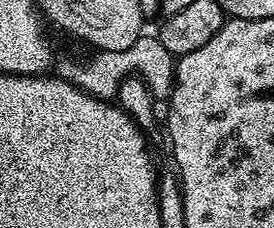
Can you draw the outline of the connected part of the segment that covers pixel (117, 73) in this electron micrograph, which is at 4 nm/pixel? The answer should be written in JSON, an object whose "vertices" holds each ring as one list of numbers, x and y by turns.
{"vertices":[[142,34,127,48,121,51,103,51,92,53,91,60,81,68,71,68,65,64,57,70,62,80,71,81,77,88,81,88,93,96,101,99,112,99,118,86,128,76,140,75,148,85,154,99,159,102,166,101,173,88,173,72,176,68,175,58,163,46,160,37]]}

